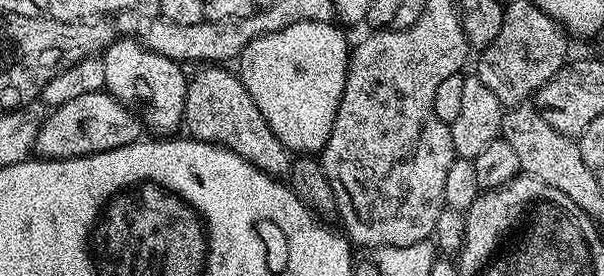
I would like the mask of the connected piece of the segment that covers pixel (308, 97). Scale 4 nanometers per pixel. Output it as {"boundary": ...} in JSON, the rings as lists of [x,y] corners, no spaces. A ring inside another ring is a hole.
{"boundary":[[[300,23],[279,29],[279,33],[259,37],[251,41],[247,49],[243,49],[239,60],[241,84],[247,89],[251,101],[259,105],[263,121],[271,125],[271,133],[275,133],[275,137],[279,137],[279,141],[283,141],[290,152],[320,153],[329,139],[339,101],[343,97],[351,54],[351,43],[345,40],[340,29],[342,30],[340,26],[333,23]]]}

